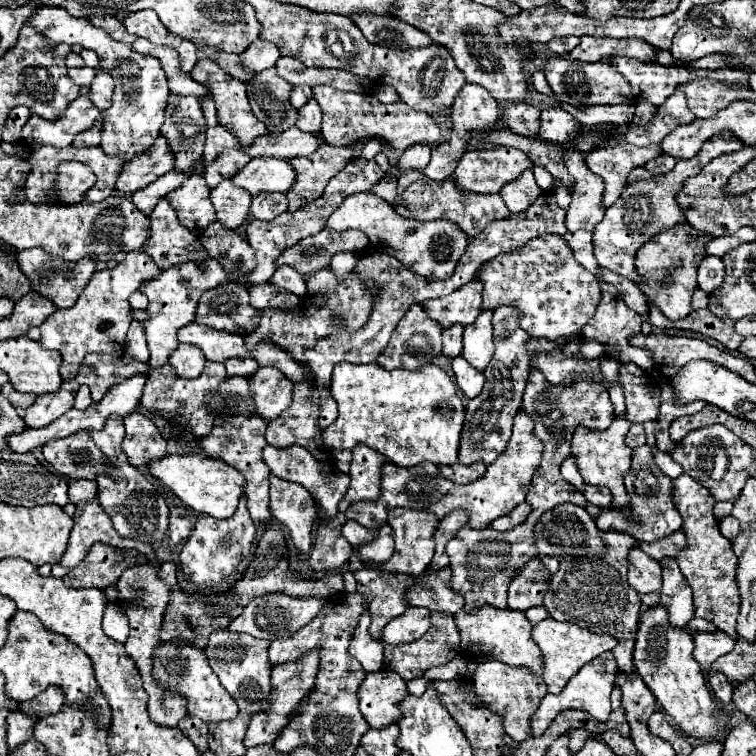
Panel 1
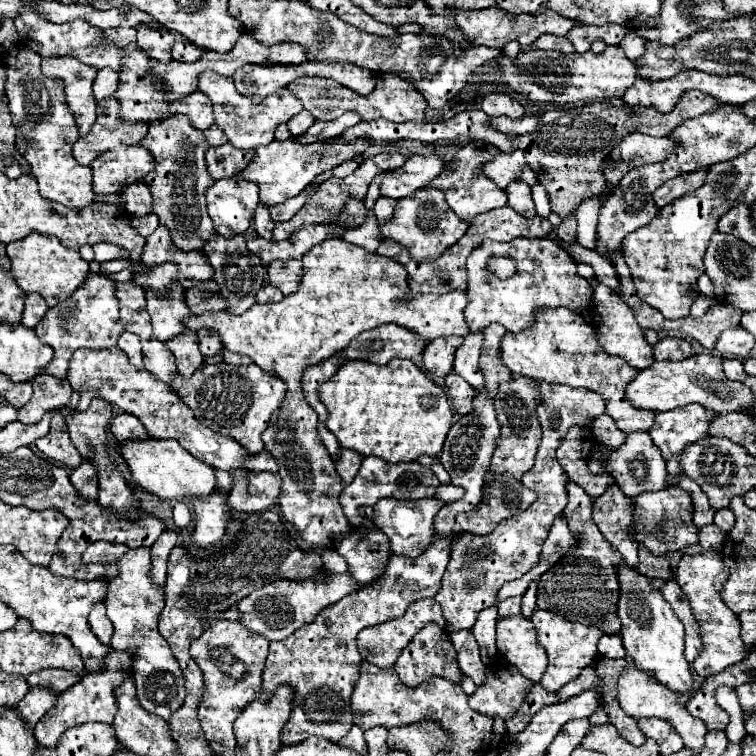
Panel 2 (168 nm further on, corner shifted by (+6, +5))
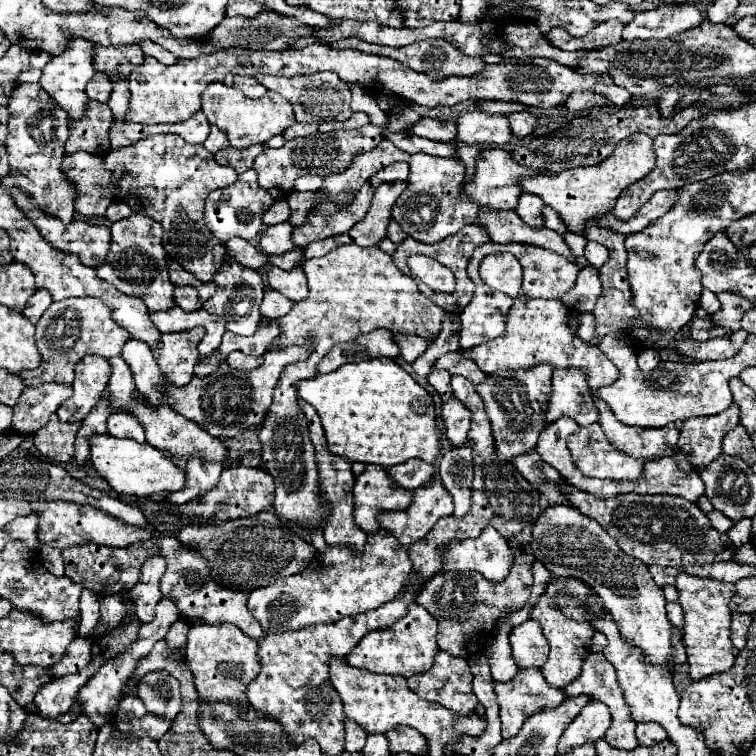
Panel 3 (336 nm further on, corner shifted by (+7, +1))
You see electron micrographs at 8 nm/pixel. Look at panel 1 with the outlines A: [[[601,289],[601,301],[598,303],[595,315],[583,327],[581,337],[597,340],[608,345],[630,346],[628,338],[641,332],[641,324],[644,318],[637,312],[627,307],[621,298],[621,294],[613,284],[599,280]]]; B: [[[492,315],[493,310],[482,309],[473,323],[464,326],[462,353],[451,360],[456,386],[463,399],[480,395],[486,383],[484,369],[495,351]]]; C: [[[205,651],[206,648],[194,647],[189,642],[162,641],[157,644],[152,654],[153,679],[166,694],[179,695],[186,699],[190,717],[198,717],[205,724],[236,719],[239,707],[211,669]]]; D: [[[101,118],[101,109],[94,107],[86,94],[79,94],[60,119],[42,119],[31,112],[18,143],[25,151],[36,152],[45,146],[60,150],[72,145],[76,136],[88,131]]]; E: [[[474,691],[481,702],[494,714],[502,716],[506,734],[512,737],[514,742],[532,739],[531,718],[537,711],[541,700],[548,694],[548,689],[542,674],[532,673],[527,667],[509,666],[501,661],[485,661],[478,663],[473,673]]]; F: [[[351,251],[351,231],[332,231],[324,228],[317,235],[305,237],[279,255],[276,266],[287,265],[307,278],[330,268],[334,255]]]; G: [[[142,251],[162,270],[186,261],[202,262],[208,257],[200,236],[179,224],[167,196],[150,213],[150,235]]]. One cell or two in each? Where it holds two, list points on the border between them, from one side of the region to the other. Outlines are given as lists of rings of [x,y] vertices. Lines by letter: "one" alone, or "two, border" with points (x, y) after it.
A: one
B: two, border (461, 354), (471, 365), (483, 370)
C: one
D: one
E: one
F: one
G: one

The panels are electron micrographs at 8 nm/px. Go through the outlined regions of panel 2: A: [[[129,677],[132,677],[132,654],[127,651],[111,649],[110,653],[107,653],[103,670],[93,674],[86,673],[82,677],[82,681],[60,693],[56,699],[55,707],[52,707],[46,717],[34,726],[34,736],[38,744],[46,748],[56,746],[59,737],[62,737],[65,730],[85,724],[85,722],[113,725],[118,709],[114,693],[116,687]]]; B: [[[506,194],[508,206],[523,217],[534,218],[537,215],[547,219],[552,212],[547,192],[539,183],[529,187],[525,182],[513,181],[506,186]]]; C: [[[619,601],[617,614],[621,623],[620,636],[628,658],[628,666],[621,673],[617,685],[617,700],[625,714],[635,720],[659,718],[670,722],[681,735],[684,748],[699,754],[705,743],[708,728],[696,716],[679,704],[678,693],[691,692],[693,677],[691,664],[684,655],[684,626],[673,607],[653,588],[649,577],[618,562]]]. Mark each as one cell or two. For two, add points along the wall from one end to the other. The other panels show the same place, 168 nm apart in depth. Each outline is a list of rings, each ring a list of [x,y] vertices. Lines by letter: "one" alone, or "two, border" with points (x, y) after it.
A: one
B: two, border (532, 187), (531, 197), (536, 214)
C: two, border (628, 658), (640, 669), (649, 672), (657, 680), (677, 693)

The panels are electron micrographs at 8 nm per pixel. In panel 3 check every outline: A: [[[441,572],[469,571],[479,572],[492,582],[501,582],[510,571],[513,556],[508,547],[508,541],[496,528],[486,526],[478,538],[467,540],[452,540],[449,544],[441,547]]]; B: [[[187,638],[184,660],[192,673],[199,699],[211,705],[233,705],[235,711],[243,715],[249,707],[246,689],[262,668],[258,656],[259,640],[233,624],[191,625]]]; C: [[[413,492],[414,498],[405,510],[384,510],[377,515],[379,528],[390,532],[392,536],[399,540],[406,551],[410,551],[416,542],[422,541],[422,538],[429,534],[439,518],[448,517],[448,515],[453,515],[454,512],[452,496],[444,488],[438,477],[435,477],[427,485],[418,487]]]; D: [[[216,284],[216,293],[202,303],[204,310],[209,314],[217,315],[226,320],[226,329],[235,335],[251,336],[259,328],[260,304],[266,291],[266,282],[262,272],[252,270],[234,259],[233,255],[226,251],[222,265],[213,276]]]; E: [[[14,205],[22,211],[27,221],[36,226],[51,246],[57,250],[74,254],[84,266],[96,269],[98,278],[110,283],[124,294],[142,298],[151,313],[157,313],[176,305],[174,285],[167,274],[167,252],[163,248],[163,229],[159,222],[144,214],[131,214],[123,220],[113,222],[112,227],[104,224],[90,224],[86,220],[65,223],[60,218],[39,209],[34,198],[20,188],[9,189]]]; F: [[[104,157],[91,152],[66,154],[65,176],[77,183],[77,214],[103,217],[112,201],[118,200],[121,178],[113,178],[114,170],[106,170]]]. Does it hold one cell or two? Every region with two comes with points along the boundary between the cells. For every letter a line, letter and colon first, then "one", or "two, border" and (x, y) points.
A: one
B: one
C: one
D: one
E: two, border (111, 228), (108, 253), (105, 260), (94, 268)
F: one

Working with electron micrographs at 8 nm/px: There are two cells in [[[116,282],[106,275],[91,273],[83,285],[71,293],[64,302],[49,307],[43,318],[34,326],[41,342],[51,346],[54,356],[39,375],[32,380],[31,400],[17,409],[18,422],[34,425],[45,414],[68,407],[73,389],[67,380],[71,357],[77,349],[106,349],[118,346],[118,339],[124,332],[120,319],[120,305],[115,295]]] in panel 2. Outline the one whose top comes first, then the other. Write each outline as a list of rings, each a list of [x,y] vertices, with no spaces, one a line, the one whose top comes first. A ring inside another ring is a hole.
[[[91,273],[83,285],[71,293],[64,302],[49,307],[43,318],[34,326],[41,342],[51,346],[54,356],[40,374],[67,379],[71,357],[77,349],[106,349],[118,346],[118,339],[124,332],[120,319],[120,305],[115,295],[116,282],[106,275]]]
[[[40,374],[32,380],[33,394],[31,400],[17,409],[18,422],[34,425],[45,414],[68,407],[73,389],[67,379]]]

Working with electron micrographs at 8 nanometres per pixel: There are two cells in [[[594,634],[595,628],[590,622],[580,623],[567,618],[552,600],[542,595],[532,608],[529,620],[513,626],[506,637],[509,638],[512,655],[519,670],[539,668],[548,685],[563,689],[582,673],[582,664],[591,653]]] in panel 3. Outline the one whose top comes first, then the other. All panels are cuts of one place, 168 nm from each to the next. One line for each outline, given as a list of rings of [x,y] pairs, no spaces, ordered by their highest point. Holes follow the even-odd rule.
[[[543,595],[532,608],[529,619],[538,622],[538,625],[542,627],[542,632],[549,645],[549,656],[546,664],[541,669],[545,681],[552,688],[563,689],[565,686],[569,686],[570,682],[582,673],[582,664],[591,653],[595,628],[591,626],[590,622],[580,623],[567,618],[557,609],[552,600],[545,598]]]
[[[531,619],[521,622],[513,626],[506,637],[509,638],[512,655],[519,670],[544,667],[549,656],[549,645],[538,622]]]

